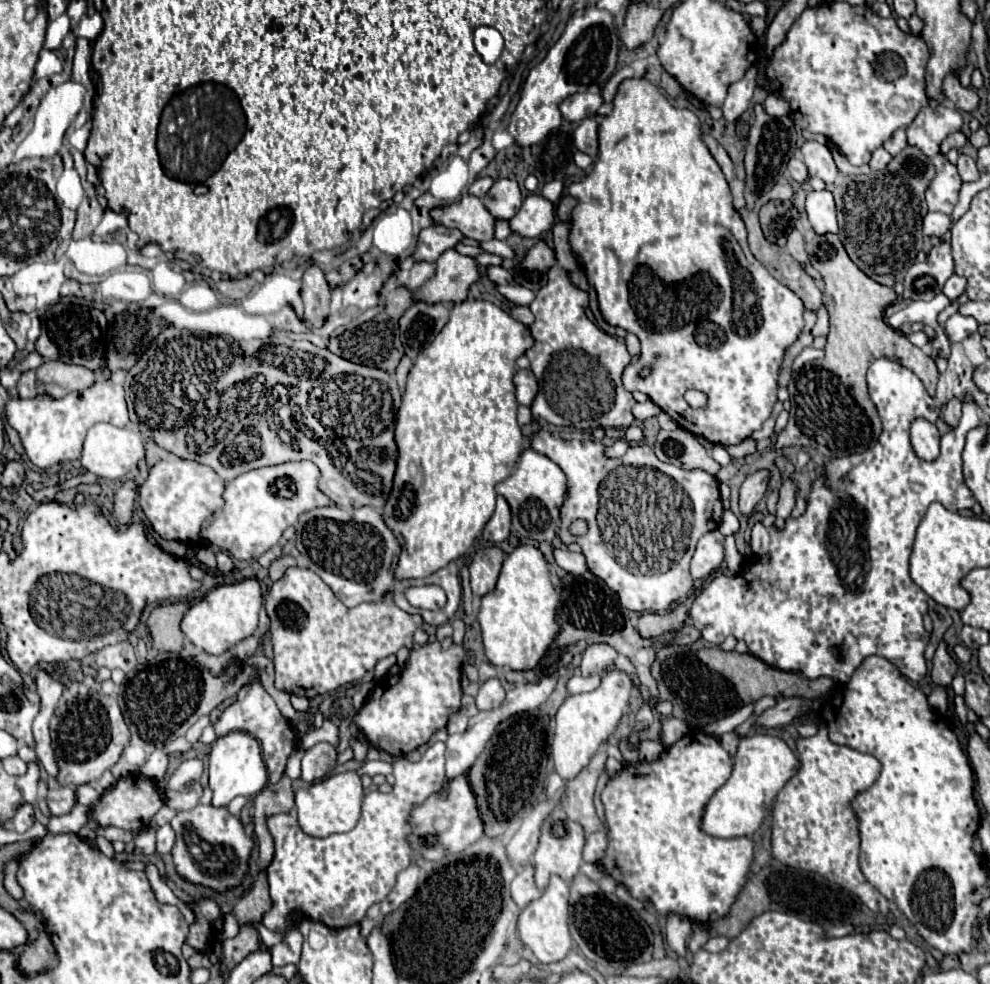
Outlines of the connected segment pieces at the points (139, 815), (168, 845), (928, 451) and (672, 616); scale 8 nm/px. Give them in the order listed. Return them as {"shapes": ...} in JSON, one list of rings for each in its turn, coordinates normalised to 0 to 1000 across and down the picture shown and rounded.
{"shapes":[[[[123,789],[113,801],[109,801],[97,819],[93,819],[91,829],[99,833],[101,839],[117,839],[131,846],[141,846],[149,839],[154,829],[166,819],[166,807],[156,793],[143,793],[139,789]]],[[[166,837],[164,841],[160,841],[158,856],[160,856],[160,860],[158,860],[160,868],[172,868],[174,866],[174,862],[178,858],[178,848],[176,848],[172,837]]],[[[925,425],[921,429],[919,435],[919,447],[923,453],[923,459],[931,465],[931,467],[945,467],[949,461],[949,439],[945,435],[945,431],[933,427],[933,425]]],[[[695,606],[691,612],[687,612],[681,620],[673,622],[673,624],[659,624],[659,622],[651,622],[644,630],[644,642],[648,648],[659,648],[659,646],[669,646],[671,642],[679,642],[691,636],[693,632],[693,622],[699,616],[699,606]]]]}

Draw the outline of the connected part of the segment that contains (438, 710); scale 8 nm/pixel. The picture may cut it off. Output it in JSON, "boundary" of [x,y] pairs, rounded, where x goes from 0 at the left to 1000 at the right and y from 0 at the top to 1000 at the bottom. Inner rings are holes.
{"boundary":[[[430,652],[416,659],[410,677],[402,685],[392,687],[372,707],[360,730],[360,738],[372,748],[376,758],[390,762],[394,768],[404,770],[418,764],[422,758],[430,756],[440,742],[451,740],[455,728],[465,722],[467,671],[469,659],[463,654],[451,661],[444,652]]]}

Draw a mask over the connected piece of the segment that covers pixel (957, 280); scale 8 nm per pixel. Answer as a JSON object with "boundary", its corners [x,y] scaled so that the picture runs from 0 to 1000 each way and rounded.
{"boundary":[[[960,280],[958,283],[958,287],[954,289],[954,293],[952,293],[952,297],[960,303],[960,305],[964,305],[964,303],[968,303],[972,297],[974,297],[974,293],[976,293],[976,285],[972,285],[972,280]]]}

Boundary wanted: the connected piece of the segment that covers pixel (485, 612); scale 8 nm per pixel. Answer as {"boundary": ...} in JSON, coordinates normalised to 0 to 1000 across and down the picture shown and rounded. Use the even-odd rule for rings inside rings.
{"boundary":[[[539,555],[519,557],[507,573],[501,598],[485,610],[483,632],[487,638],[491,669],[499,677],[513,677],[517,681],[539,679],[543,675],[543,667],[547,667],[545,659],[554,659],[564,644],[562,616],[564,604],[554,587],[554,575],[547,561]]]}

